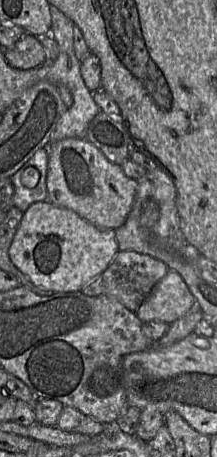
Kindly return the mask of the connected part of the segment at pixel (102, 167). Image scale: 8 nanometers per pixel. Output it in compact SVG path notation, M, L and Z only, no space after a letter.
M66 138L49 147L48 201L68 208L100 229L116 230L127 220L138 182L109 161L87 138Z

